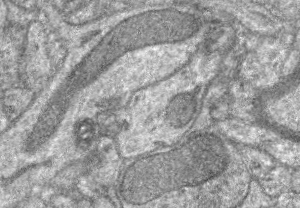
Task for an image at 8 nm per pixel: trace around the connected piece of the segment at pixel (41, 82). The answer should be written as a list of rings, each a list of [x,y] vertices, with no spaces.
[[[39,20],[27,26],[23,48],[22,85],[32,90],[35,96],[47,86],[56,70],[47,50],[48,31],[49,28]]]

